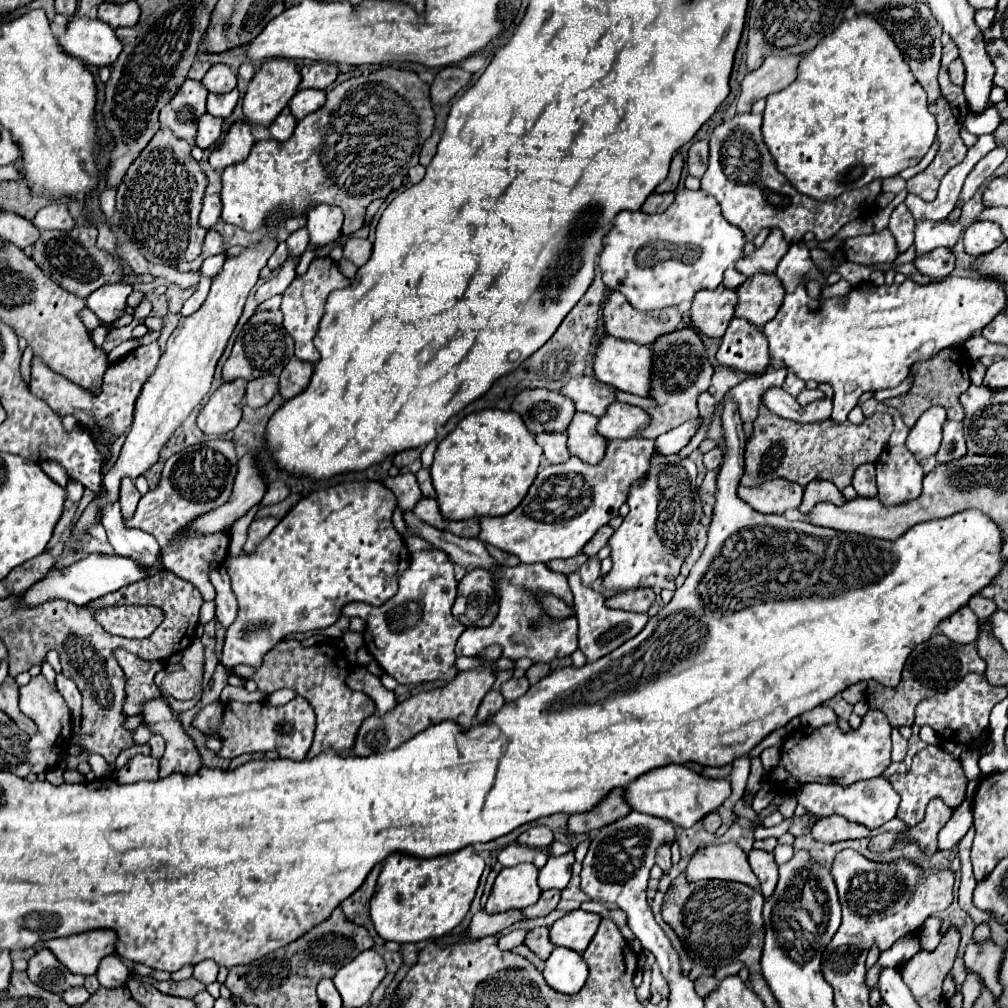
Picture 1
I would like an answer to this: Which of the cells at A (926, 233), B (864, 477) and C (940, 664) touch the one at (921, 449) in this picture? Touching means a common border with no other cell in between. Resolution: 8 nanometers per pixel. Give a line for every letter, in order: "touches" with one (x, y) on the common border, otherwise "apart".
A: apart
B: apart
C: apart

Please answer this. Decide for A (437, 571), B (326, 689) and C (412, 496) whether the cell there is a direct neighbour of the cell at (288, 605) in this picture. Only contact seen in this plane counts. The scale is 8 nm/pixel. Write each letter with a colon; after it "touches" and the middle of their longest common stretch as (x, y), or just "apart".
A: touches (388, 599)
B: touches (261, 658)
C: touches (390, 490)

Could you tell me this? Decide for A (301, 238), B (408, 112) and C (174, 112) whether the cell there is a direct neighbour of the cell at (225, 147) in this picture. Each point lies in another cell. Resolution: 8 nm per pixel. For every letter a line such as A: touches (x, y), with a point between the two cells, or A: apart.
A: apart
B: touches (241, 160)
C: apart

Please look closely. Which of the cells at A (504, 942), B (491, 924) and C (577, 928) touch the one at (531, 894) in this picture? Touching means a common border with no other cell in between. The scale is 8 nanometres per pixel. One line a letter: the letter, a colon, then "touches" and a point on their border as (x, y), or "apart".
A: apart
B: touches (502, 911)
C: apart

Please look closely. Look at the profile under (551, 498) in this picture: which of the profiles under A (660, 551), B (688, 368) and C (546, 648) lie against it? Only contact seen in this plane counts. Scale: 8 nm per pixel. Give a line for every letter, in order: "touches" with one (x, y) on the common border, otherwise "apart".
A: touches (639, 478)
B: touches (645, 438)
C: touches (532, 563)

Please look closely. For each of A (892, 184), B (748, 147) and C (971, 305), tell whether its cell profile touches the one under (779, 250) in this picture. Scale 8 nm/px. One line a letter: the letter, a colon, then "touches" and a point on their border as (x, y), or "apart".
A: apart
B: touches (782, 234)
C: touches (781, 258)

